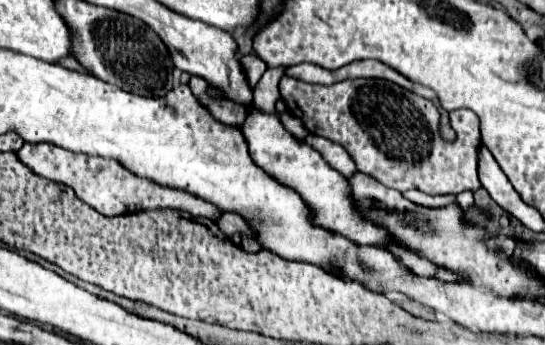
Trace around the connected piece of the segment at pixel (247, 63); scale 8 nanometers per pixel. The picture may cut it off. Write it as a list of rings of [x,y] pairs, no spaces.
[[[244,55],[240,57],[240,67],[248,79],[248,85],[254,89],[262,77],[262,73],[266,71],[266,63],[258,57],[258,55]]]

